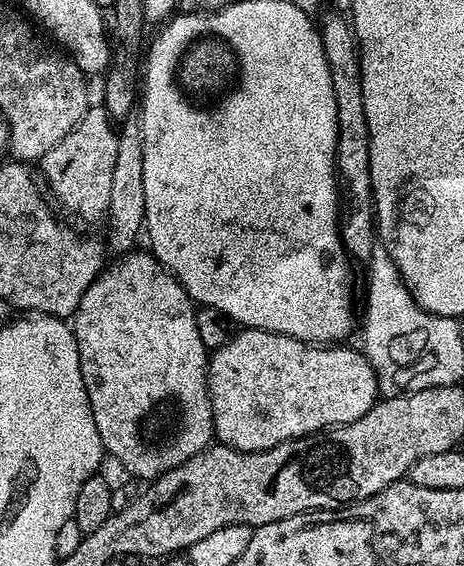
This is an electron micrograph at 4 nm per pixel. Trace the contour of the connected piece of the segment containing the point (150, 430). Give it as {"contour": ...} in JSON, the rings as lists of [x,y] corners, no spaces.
{"contour":[[[134,249],[122,254],[118,259],[121,259],[118,263],[110,262],[98,275],[96,281],[89,286],[87,293],[83,293],[76,313],[71,317],[71,326],[73,336],[77,338],[83,385],[87,385],[87,401],[91,401],[91,413],[95,417],[95,429],[99,429],[101,444],[105,446],[106,452],[110,456],[114,455],[135,478],[152,481],[160,477],[164,471],[183,465],[183,461],[195,457],[195,453],[204,451],[214,442],[213,410],[209,400],[210,352],[206,351],[203,340],[199,338],[199,329],[195,326],[197,312],[193,300],[189,298],[184,287],[169,274],[165,264],[159,262],[145,249]]]}

